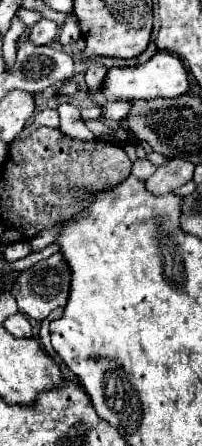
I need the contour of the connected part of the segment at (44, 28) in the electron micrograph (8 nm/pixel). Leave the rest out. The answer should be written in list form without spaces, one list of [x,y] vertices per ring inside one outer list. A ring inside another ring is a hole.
[[[41,18],[41,20],[29,30],[29,36],[27,36],[27,38],[29,38],[31,44],[43,46],[43,44],[53,42],[55,36],[57,36],[57,32],[59,32],[59,28],[57,28],[55,22],[51,22],[51,20],[47,20],[47,18]]]

